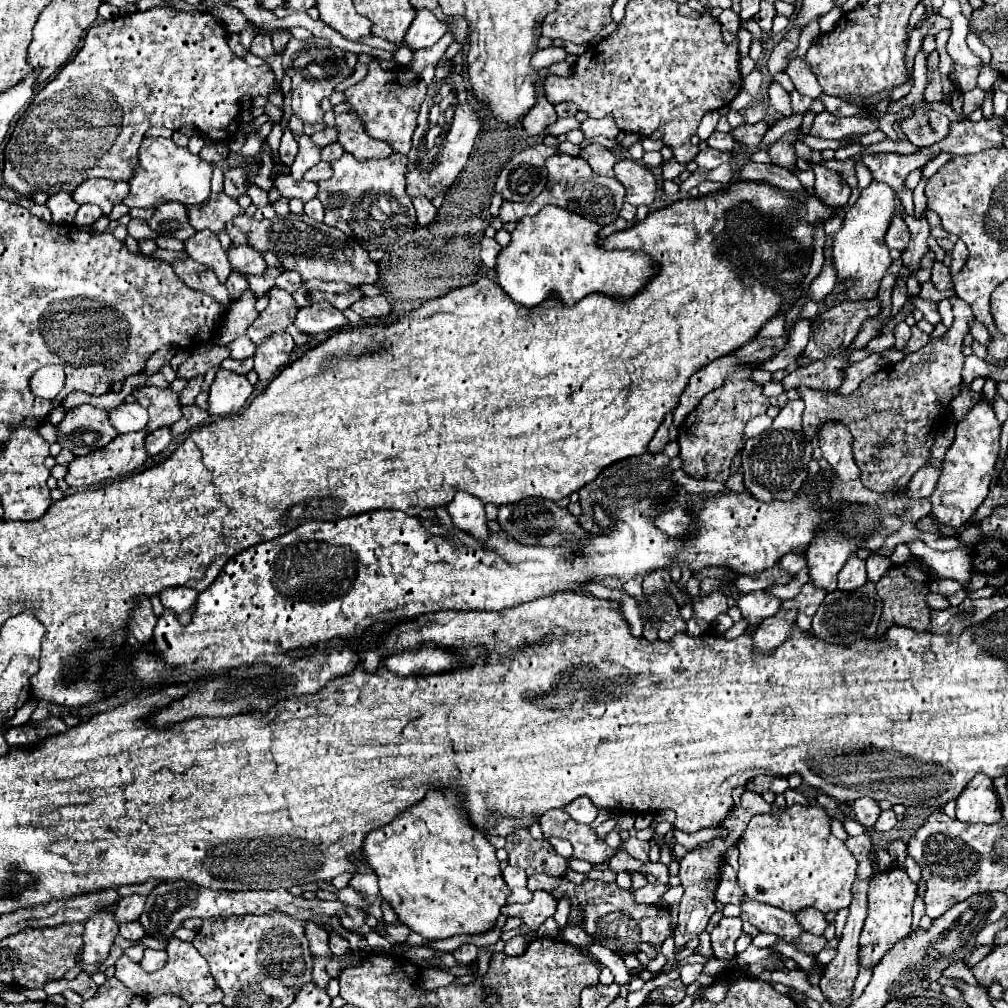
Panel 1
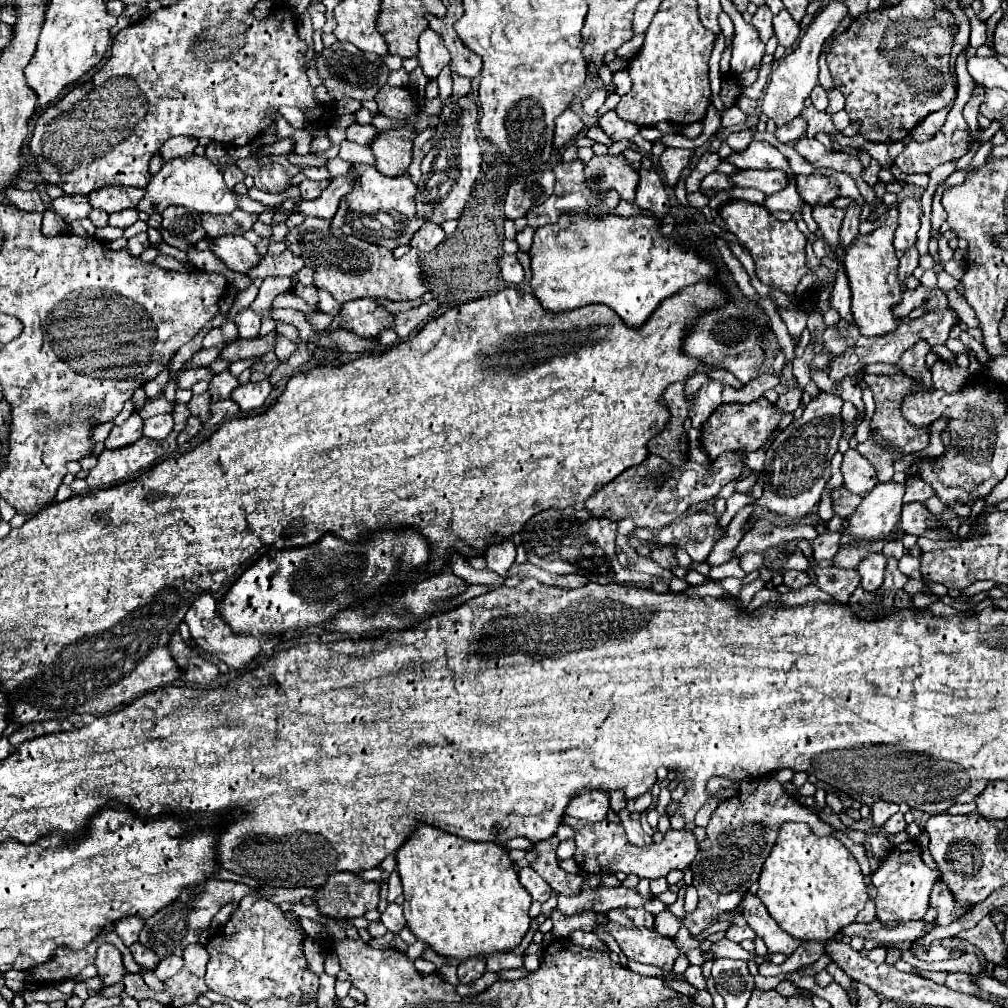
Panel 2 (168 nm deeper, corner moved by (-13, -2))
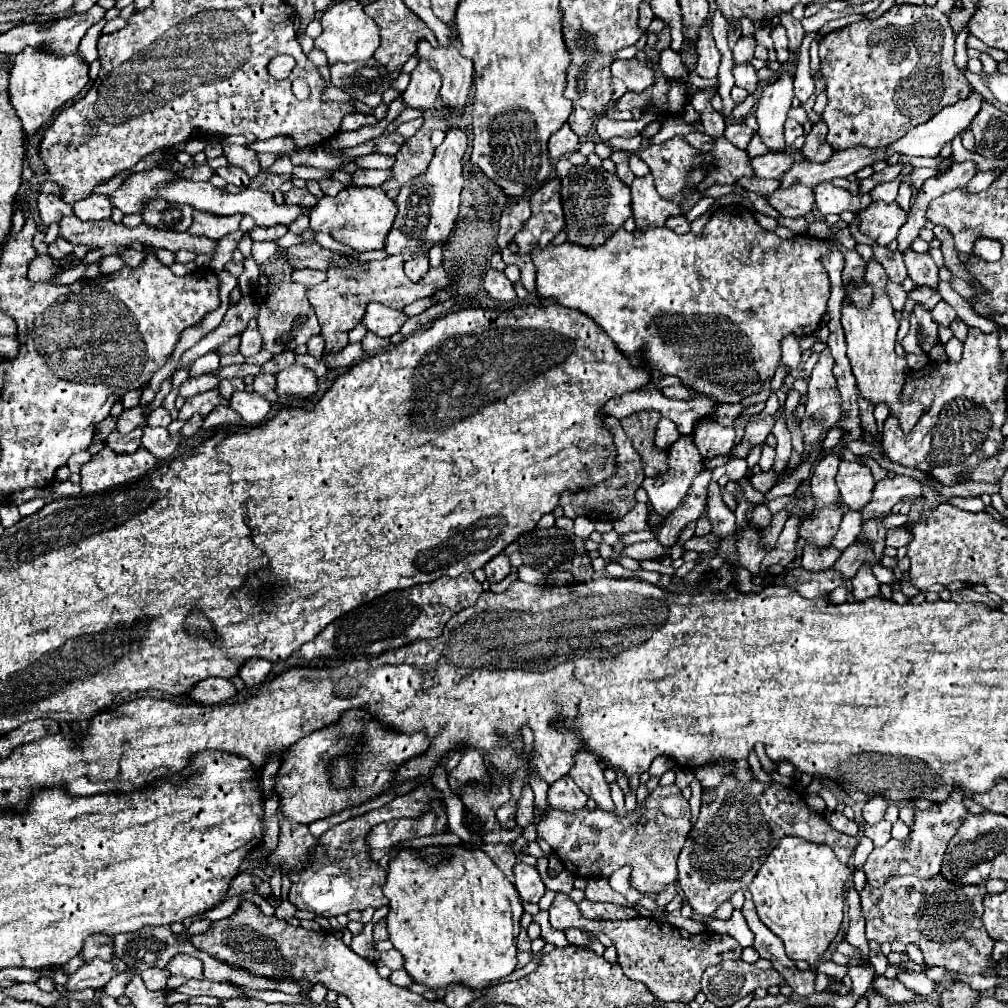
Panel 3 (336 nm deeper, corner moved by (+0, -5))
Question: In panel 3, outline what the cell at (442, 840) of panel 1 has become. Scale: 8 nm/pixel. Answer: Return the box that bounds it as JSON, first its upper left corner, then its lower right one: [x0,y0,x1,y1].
[382,848,524,992]

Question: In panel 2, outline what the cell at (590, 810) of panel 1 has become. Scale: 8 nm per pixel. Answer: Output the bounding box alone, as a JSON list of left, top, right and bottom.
[565,791,609,823]

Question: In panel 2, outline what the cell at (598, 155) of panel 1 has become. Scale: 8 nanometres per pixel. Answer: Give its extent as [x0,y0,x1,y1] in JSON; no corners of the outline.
[585,155,639,203]

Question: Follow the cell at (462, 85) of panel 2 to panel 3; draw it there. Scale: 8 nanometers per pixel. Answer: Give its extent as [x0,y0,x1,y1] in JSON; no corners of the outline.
[382,116,448,192]

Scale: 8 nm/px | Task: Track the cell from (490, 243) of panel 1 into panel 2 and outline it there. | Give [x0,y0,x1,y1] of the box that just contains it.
[499,253,525,283]

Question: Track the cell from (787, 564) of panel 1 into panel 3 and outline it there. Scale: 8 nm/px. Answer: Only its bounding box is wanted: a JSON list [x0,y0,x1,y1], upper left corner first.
[832,512,864,552]

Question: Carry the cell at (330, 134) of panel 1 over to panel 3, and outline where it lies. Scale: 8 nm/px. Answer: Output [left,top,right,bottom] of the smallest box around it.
[374,132,406,154]

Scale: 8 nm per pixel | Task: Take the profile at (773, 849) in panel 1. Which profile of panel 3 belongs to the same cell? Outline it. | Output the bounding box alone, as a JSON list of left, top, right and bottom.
[748,836,848,966]

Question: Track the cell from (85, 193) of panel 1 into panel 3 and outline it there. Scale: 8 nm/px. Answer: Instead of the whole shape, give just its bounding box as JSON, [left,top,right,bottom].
[72,194,112,220]

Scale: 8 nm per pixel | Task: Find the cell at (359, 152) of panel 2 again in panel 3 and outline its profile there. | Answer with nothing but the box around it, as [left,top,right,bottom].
[356,152,394,168]

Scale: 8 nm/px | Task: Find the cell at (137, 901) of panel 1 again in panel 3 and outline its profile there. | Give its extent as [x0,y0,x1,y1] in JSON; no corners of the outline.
[80,934,114,962]

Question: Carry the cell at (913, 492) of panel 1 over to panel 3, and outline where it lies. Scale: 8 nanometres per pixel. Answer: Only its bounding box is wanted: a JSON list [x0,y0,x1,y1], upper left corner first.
[886,528,910,548]

